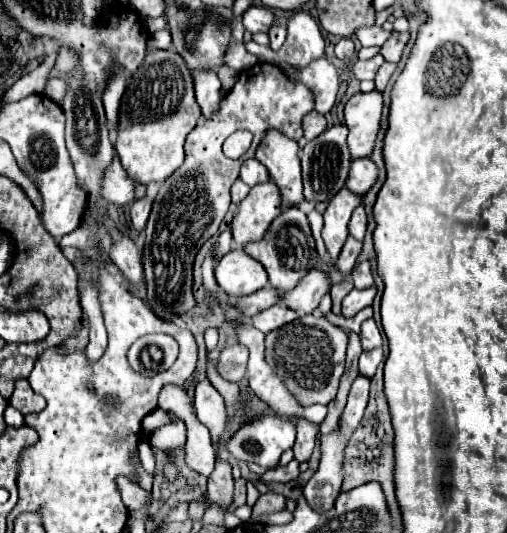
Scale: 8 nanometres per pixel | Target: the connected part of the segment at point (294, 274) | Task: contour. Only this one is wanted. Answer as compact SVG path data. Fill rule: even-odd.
M287 208L283 210L273 224L269 226L267 234L259 242L251 242L245 246L245 252L255 258L257 262L263 264L263 268L269 274L269 282L277 290L289 290L299 284L299 280L317 266L317 250L315 250L315 240L311 236L311 228L307 222L305 212L299 208Z

